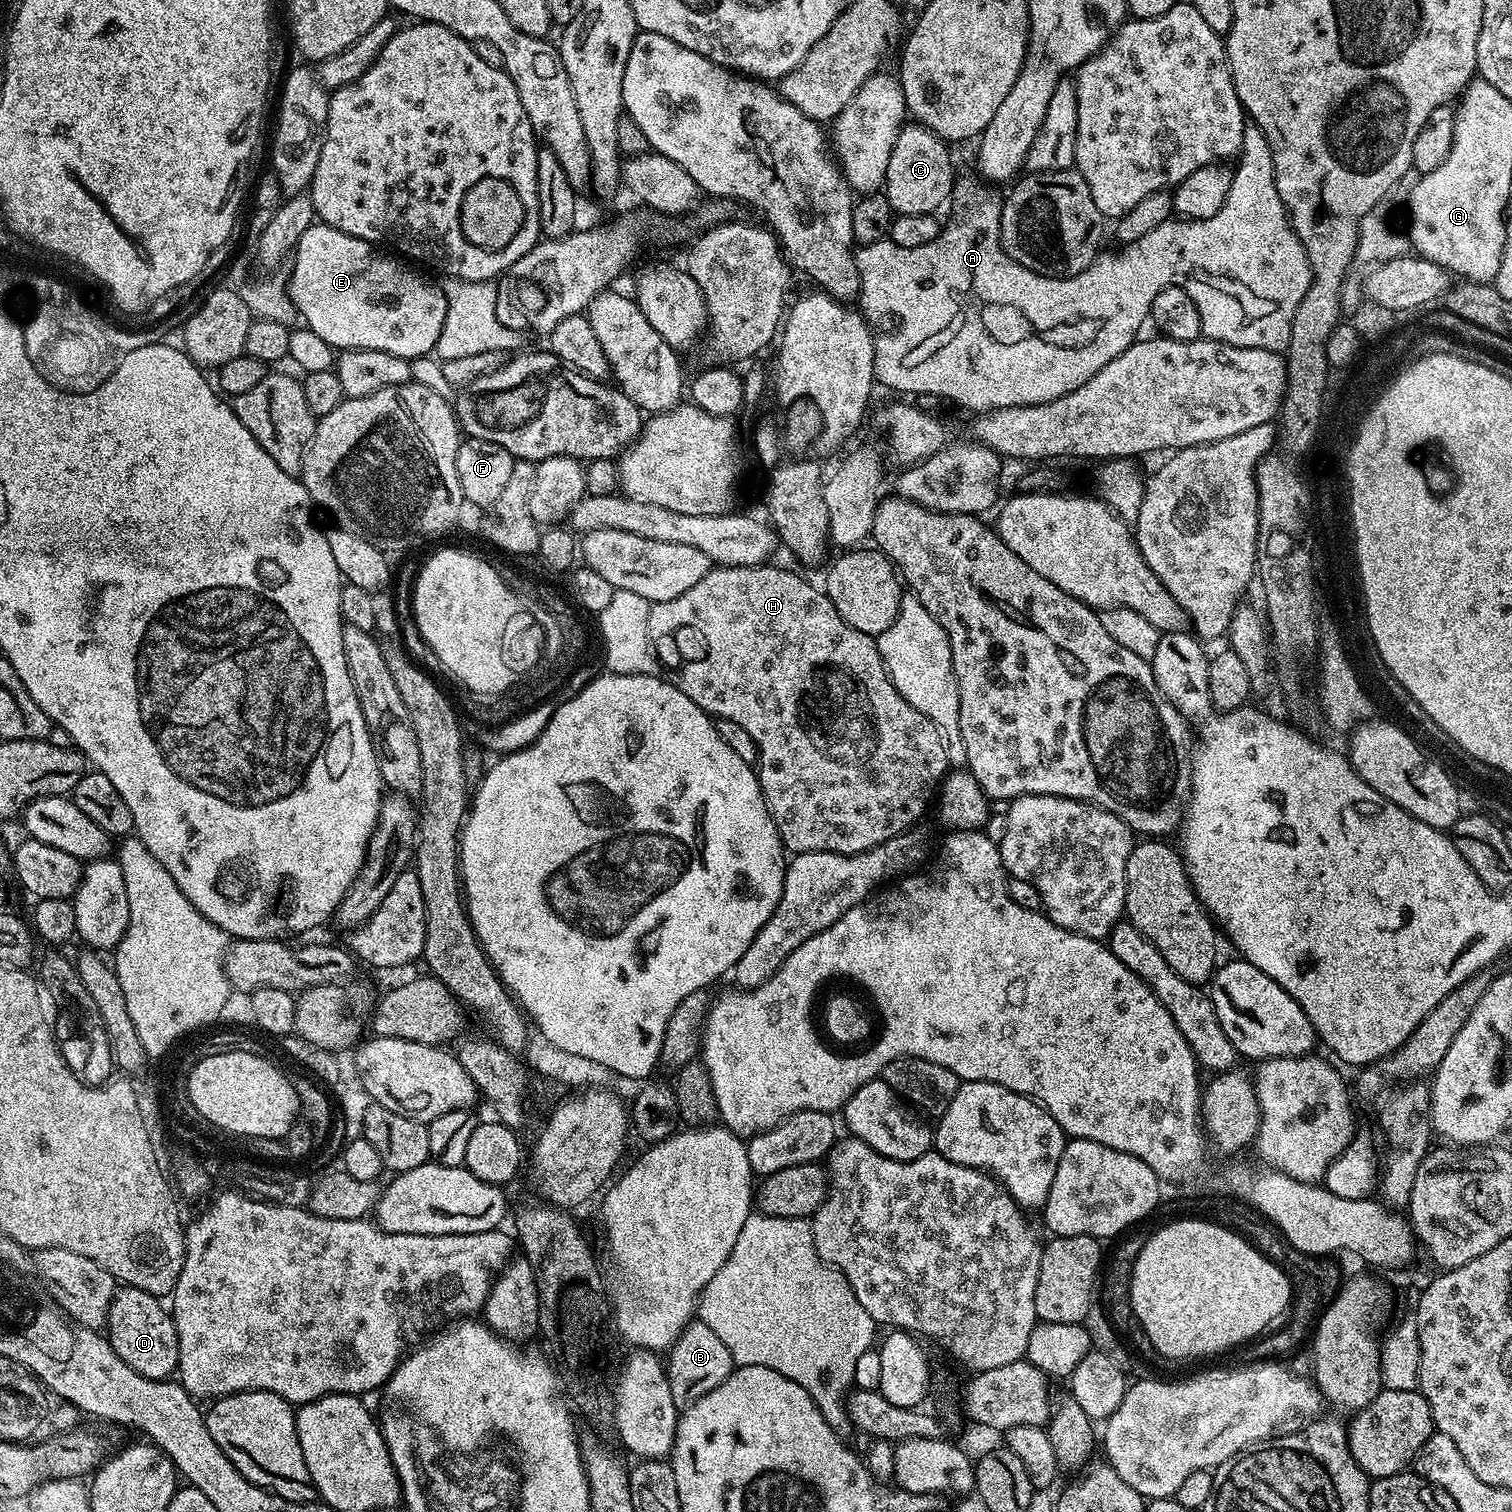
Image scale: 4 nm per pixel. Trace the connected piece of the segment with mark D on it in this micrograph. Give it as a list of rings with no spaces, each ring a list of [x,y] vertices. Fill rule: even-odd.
[[[117,1287],[110,1302],[106,1335],[112,1349],[140,1376],[147,1380],[166,1380],[177,1371],[178,1334],[169,1309],[162,1305],[161,1297],[151,1296],[146,1290]]]

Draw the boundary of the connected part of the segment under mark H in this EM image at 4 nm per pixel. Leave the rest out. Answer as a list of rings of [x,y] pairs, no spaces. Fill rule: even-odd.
[[[714,566],[714,567],[712,567],[712,569],[711,569],[711,570],[710,570],[710,571],[709,571],[709,572],[708,572],[708,573],[707,573],[707,574],[706,574],[706,578],[702,578],[702,582],[697,582],[697,583],[696,583],[696,584],[695,584],[695,586],[690,586],[690,590],[686,590],[686,594],[678,594],[678,598],[670,598],[670,602],[658,602],[658,603],[657,603],[657,604],[652,604],[652,605],[651,605],[651,607],[649,607],[649,609],[648,609],[648,616],[647,616],[647,630],[648,630],[648,637],[649,637],[649,638],[650,638],[650,642],[651,642],[651,643],[652,643],[652,651],[653,651],[653,652],[655,652],[655,653],[656,653],[656,658],[657,658],[657,661],[659,661],[659,663],[660,663],[660,664],[661,664],[661,665],[663,665],[663,667],[664,667],[664,664],[665,664],[665,666],[666,666],[666,667],[668,667],[668,668],[669,668],[669,670],[670,670],[670,671],[672,671],[672,672],[673,672],[673,674],[672,674],[672,673],[671,673],[671,675],[672,675],[672,676],[673,676],[673,677],[674,677],[674,683],[675,683],[675,685],[676,685],[676,687],[677,687],[677,688],[680,688],[680,689],[681,689],[681,690],[683,690],[683,691],[684,691],[684,693],[685,693],[685,694],[686,694],[686,698],[690,698],[690,699],[691,699],[691,700],[693,700],[693,701],[694,701],[694,702],[695,702],[695,704],[697,704],[697,706],[698,706],[698,707],[699,707],[699,708],[701,708],[701,710],[702,710],[702,711],[703,711],[703,712],[706,712],[706,713],[709,713],[709,714],[711,714],[711,715],[712,715],[712,716],[713,716],[713,717],[716,717],[716,718],[719,718],[719,719],[721,719],[721,720],[729,720],[729,721],[730,721],[730,722],[738,722],[738,726],[742,726],[742,727],[743,727],[743,728],[745,728],[745,730],[747,730],[747,732],[748,732],[748,733],[750,733],[750,734],[751,734],[751,736],[752,736],[752,737],[753,737],[753,738],[754,738],[754,742],[755,742],[755,743],[756,743],[756,751],[757,751],[757,753],[758,753],[758,775],[759,775],[759,778],[760,778],[760,789],[761,789],[761,790],[762,790],[762,794],[763,794],[763,795],[764,795],[764,801],[765,801],[765,802],[766,802],[766,806],[767,806],[767,807],[768,807],[768,813],[769,813],[769,814],[771,814],[771,815],[772,815],[772,817],[773,817],[773,818],[774,818],[774,822],[775,822],[775,823],[776,823],[776,828],[777,828],[777,830],[778,830],[778,831],[779,831],[779,832],[780,832],[780,841],[781,841],[781,842],[783,842],[783,844],[784,844],[784,847],[785,847],[785,849],[787,849],[787,851],[788,851],[788,852],[789,852],[789,853],[792,853],[792,854],[795,854],[795,853],[798,853],[798,852],[837,852],[837,853],[838,853],[838,854],[842,854],[842,855],[843,855],[843,856],[853,856],[853,855],[854,855],[854,854],[858,854],[858,853],[859,853],[859,852],[868,852],[868,851],[870,851],[870,850],[871,850],[871,849],[872,849],[872,848],[873,848],[873,847],[874,847],[874,846],[878,846],[878,845],[879,845],[879,844],[881,844],[881,843],[882,843],[882,842],[886,842],[886,841],[887,841],[887,840],[889,840],[889,839],[890,839],[890,838],[894,838],[894,837],[895,837],[895,836],[902,836],[902,835],[904,835],[904,833],[905,833],[905,832],[907,832],[907,831],[909,831],[909,830],[912,830],[912,829],[915,829],[915,828],[916,828],[916,827],[917,827],[917,826],[916,826],[916,825],[915,825],[915,824],[916,824],[916,823],[918,823],[918,822],[919,822],[919,820],[920,820],[920,819],[922,819],[922,818],[923,818],[923,816],[924,816],[924,811],[926,811],[926,810],[927,810],[927,808],[928,808],[928,803],[930,803],[930,802],[931,802],[931,800],[932,800],[932,803],[933,803],[933,800],[934,800],[934,793],[935,793],[935,792],[936,792],[936,791],[937,791],[937,788],[938,788],[938,785],[939,785],[939,784],[940,784],[940,783],[941,783],[941,781],[943,781],[943,779],[944,779],[944,777],[945,777],[945,775],[946,775],[946,773],[947,773],[947,772],[948,772],[948,771],[949,771],[949,768],[950,768],[950,757],[949,757],[949,754],[948,754],[948,746],[947,746],[947,744],[945,744],[945,742],[944,742],[944,738],[943,738],[943,736],[941,736],[941,735],[940,735],[940,730],[939,730],[939,729],[938,729],[938,728],[936,728],[936,727],[935,727],[935,726],[934,726],[934,722],[930,722],[930,718],[926,718],[926,717],[925,717],[925,716],[923,716],[923,714],[921,714],[921,713],[920,713],[920,712],[919,712],[919,711],[918,711],[918,710],[914,710],[914,706],[910,706],[910,702],[906,702],[906,698],[902,698],[902,694],[898,694],[898,690],[897,690],[897,689],[896,689],[896,688],[895,688],[895,687],[894,687],[894,685],[892,685],[892,679],[891,679],[891,678],[889,678],[889,677],[888,677],[888,673],[887,673],[887,672],[885,672],[885,670],[884,670],[884,664],[883,664],[883,662],[881,662],[881,661],[880,661],[880,652],[879,652],[879,650],[877,650],[877,648],[876,648],[876,649],[874,649],[874,650],[873,650],[873,651],[869,651],[869,650],[868,650],[868,645],[869,645],[869,639],[870,639],[870,637],[868,637],[868,635],[867,635],[867,634],[865,634],[865,633],[864,633],[864,632],[863,632],[863,631],[862,631],[862,630],[854,630],[854,629],[853,629],[853,628],[849,628],[849,627],[848,627],[848,624],[847,624],[847,622],[846,622],[846,621],[844,621],[844,619],[842,619],[842,617],[841,617],[841,616],[840,616],[840,615],[839,615],[839,614],[838,614],[838,610],[837,610],[837,609],[836,609],[836,607],[835,607],[835,606],[834,606],[834,602],[830,602],[830,598],[829,598],[829,597],[828,597],[828,594],[827,594],[827,592],[825,592],[825,591],[823,591],[823,590],[821,590],[821,589],[820,589],[820,588],[819,588],[819,587],[817,587],[817,585],[816,585],[816,588],[817,588],[817,589],[816,589],[816,588],[815,588],[815,586],[814,586],[814,585],[812,585],[812,584],[811,584],[811,582],[810,582],[810,581],[808,581],[808,580],[803,580],[803,578],[802,578],[802,577],[800,577],[800,576],[799,576],[799,574],[798,574],[798,573],[796,573],[796,572],[787,572],[787,570],[786,570],[786,569],[784,569],[784,568],[768,568],[768,567],[772,567],[772,566],[757,566],[757,567],[754,567],[754,568],[729,568],[729,567],[727,567],[727,566]],[[868,656],[872,656],[872,668],[866,668],[866,657],[868,657]],[[852,675],[853,675],[853,676],[854,676],[854,677],[855,677],[855,678],[856,678],[856,679],[857,679],[857,680],[858,680],[858,682],[859,682],[859,684],[856,684],[856,685],[852,685]],[[792,714],[794,714],[794,715],[796,715],[796,716],[798,716],[798,715],[800,715],[800,714],[801,714],[801,716],[800,716],[800,720],[801,720],[801,722],[802,722],[802,723],[804,723],[804,724],[805,724],[805,725],[804,725],[804,726],[803,726],[803,728],[802,728],[802,732],[780,732],[780,728],[779,728],[779,726],[778,726],[778,725],[776,725],[776,724],[772,724],[772,720],[784,720],[784,719],[786,719],[786,718],[787,718],[787,716],[790,716],[790,715],[792,715]],[[866,752],[870,752],[870,754],[872,754],[872,756],[876,756],[876,758],[874,758],[874,764],[876,764],[876,766],[874,766],[874,772],[872,772],[872,774],[870,774],[870,776],[866,776],[866,774],[864,774],[864,772],[856,772],[856,770],[850,770],[850,774],[848,774],[848,758],[846,758],[846,756],[844,756],[844,754],[862,754],[862,756],[864,756],[864,754],[866,754]]]

